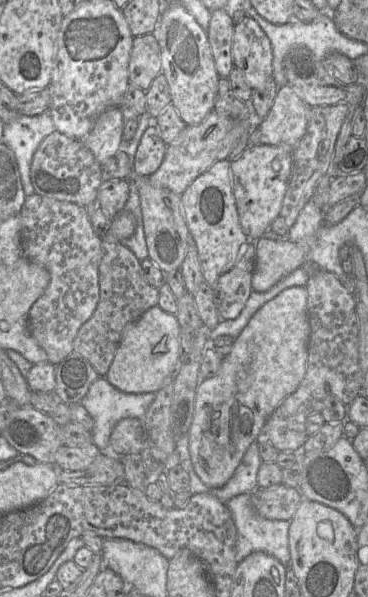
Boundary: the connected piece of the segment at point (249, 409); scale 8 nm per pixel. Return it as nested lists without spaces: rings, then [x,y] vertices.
[[[306,287],[287,288],[254,313],[216,375],[200,381],[188,438],[194,471],[205,485],[220,488],[230,480],[268,417],[300,386],[307,370],[309,341]]]

